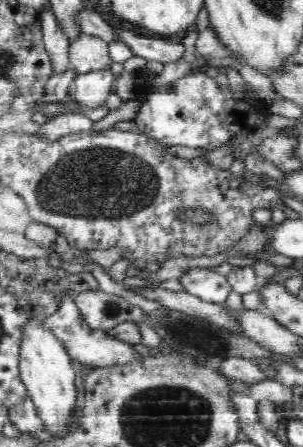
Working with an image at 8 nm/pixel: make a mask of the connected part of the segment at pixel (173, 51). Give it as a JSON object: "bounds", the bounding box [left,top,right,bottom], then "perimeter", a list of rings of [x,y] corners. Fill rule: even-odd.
{"bounds":[114,28,185,65],"perimeter":[[[114,28],[114,33],[119,41],[131,48],[133,55],[139,55],[148,61],[159,61],[166,65],[180,59],[185,52],[183,43],[172,42],[164,37],[147,37],[123,28]]]}

